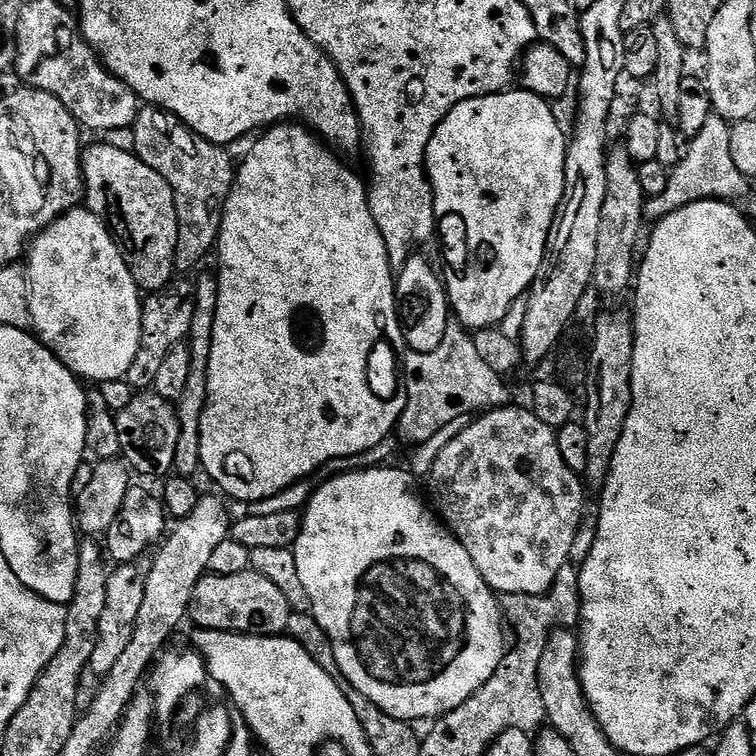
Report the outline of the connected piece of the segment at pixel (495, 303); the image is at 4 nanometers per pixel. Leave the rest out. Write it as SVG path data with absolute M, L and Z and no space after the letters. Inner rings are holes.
M505 90L489 96L475 96L466 102L454 105L442 123L437 126L436 133L430 138L430 146L426 150L424 167L428 169L428 180L432 183L438 240L444 243L444 260L448 263L449 270L452 271L449 276L446 276L448 302L455 319L462 321L465 328L469 330L497 327L502 322L502 318L506 318L506 310L510 310L512 303L521 299L531 289L537 274L540 273L544 254L548 250L548 238L552 234L557 215L566 195L564 191L564 183L566 182L564 167L568 157L569 137L566 132L564 136L563 130L560 129L560 124L556 121L555 114L552 113L550 106L552 104L538 93L527 90L512 91Z

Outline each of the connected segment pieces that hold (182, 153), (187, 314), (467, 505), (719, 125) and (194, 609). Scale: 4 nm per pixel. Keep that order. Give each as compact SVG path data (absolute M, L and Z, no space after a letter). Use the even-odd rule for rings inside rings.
M141 107L136 123L131 127L136 143L136 155L146 166L158 170L174 190L178 214L178 246L176 247L176 272L188 274L208 255L213 255L220 239L224 207L230 198L232 183L236 180L234 160L227 156L219 144L203 140L191 132L174 114L163 108Z
M188 278L177 279L161 292L151 293L143 301L142 338L138 346L138 354L134 354L134 362L130 362L130 370L126 377L128 384L134 390L151 389L154 378L158 378L166 354L170 354L174 346L187 341L190 322L194 322L195 301L196 286L191 279L188 281Z
M516 407L493 408L477 415L468 427L462 430L462 434L458 434L448 443L446 450L442 450L442 454L438 454L426 483L428 483L428 492L432 495L430 504L435 515L442 521L444 527L456 537L456 540L462 542L462 546L466 546L466 554L470 554L470 558L474 558L474 566L478 566L478 574L482 574L482 578L492 587L493 592L540 596L543 592L549 592L552 589L562 566L573 559L571 557L572 547L576 544L576 535L580 532L580 519L584 516L584 488L586 489L586 484L574 470L570 470L570 466L566 466L566 458L562 458L562 450L558 450L557 429L546 426L546 422L541 422L527 407Z
M716 113L710 114L702 130L689 141L682 162L669 173L666 191L655 197L654 204L659 207L659 215L673 213L691 202L712 199L740 202L747 196L751 183L731 157L730 128L729 121Z
M251 570L225 576L205 574L198 586L194 586L194 596L188 607L188 616L197 629L242 632L250 636L285 635L292 613L282 590L278 590L274 582L262 578L262 574Z

